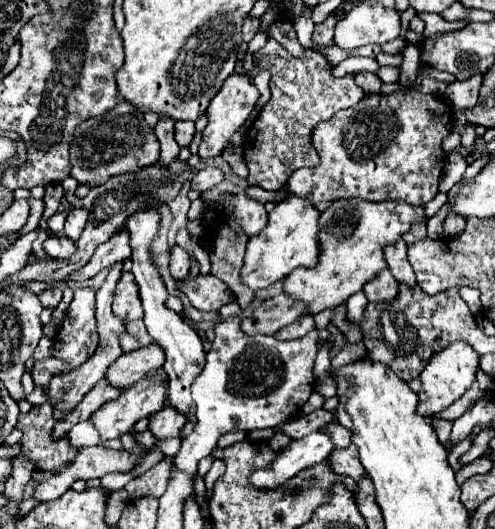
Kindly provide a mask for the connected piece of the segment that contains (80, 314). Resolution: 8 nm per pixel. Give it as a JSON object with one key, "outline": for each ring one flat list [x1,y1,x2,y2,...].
{"outline":[[78,288,74,292,74,300,70,302,60,332,54,338,52,356,68,362,70,368,82,366,96,352,98,332,94,296,96,292,90,288]]}

